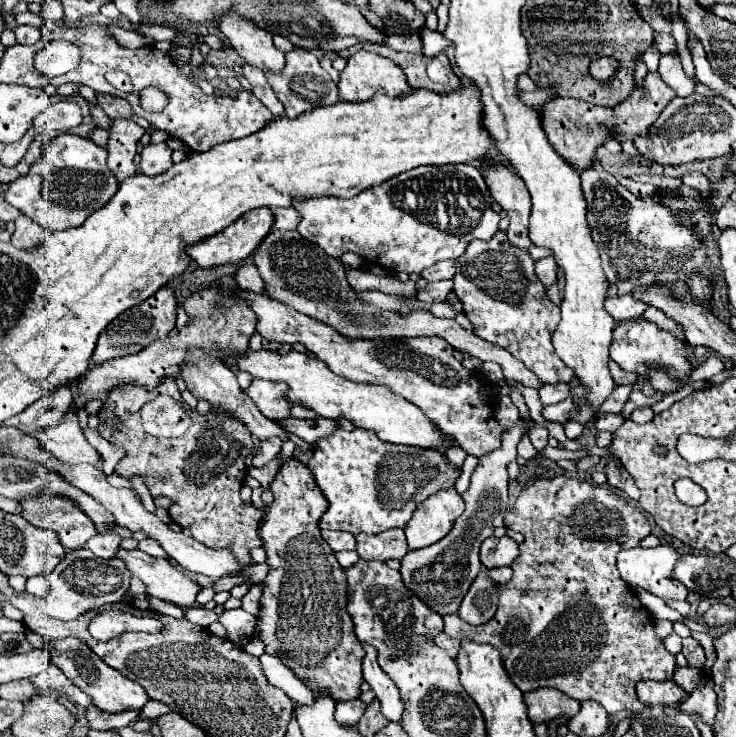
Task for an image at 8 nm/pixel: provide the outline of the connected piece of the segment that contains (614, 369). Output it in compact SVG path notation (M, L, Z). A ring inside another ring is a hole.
M610 360L610 374L612 374L612 378L614 378L616 384L630 384L632 386L636 382L636 374L630 374L630 372L620 370L618 364L614 364L612 360Z

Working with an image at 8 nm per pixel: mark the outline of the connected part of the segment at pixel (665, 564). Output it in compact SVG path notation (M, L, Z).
M656 546L656 548L632 548L632 550L624 550L618 554L618 570L622 580L632 586L632 588L644 588L650 594L662 598L662 600L686 600L688 590L686 586L682 586L682 582L674 582L670 578L672 570L674 570L674 562L678 562L678 552L672 546Z

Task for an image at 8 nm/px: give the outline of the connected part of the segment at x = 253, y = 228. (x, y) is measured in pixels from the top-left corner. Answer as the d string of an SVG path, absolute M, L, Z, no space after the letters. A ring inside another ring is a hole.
M270 208L250 210L248 214L238 218L238 222L222 230L222 234L214 234L214 238L206 238L206 242L200 242L198 246L194 246L194 250L190 250L190 258L202 268L210 268L210 266L226 264L226 262L240 264L244 258L248 258L256 250L256 244L262 242L262 238L270 232L272 224L274 224L274 214Z

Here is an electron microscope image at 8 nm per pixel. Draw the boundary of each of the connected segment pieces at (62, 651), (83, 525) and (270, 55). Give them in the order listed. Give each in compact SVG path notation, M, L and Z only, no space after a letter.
M58 640L52 644L50 648L50 656L52 662L82 690L92 698L92 704L98 706L102 712L108 714L120 714L124 710L140 710L148 698L144 688L138 682L128 680L124 674L120 674L118 670L110 668L108 664L104 664L84 642L80 640Z
M54 496L54 498L26 498L22 504L22 516L38 526L38 528L50 528L54 530L60 540L64 542L62 546L68 548L68 550L80 550L84 548L84 544L96 534L96 528L92 524L92 520L80 510L76 508L68 498L62 498L62 496Z
M228 10L218 18L218 28L248 64L254 64L264 72L282 70L284 54L272 44L272 32L256 26L254 20Z

